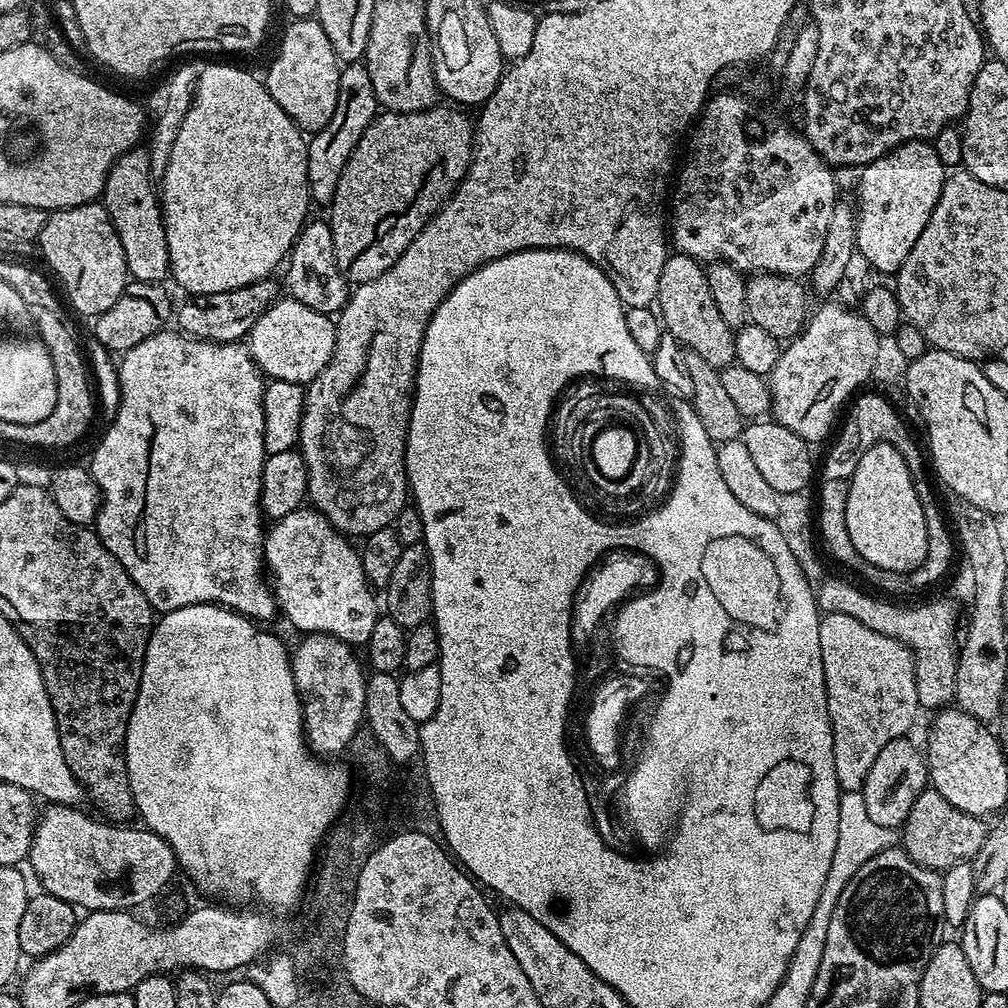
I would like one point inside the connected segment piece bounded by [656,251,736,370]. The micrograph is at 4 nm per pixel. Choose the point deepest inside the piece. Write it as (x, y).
(688, 312)

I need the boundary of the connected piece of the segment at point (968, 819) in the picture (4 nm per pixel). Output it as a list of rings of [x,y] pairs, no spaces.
[[[925,790],[914,798],[914,806],[910,806],[910,814],[904,819],[902,847],[918,866],[943,870],[963,860],[971,861],[978,850],[982,850],[988,829],[989,825],[981,817],[966,814],[950,806],[950,802],[937,796],[935,791]]]

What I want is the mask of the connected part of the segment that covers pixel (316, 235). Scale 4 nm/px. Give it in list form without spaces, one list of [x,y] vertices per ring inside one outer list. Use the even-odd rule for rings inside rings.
[[[315,218],[309,219],[305,223],[304,229],[298,234],[298,238],[292,243],[292,250],[286,257],[286,269],[288,268],[288,288],[286,284],[286,292],[291,299],[302,302],[302,306],[310,306],[310,310],[315,312],[323,312],[325,314],[336,314],[339,313],[340,309],[344,307],[344,303],[347,302],[350,295],[350,285],[344,276],[338,270],[338,262],[334,258],[334,234],[332,233],[332,225],[327,219],[315,220]]]

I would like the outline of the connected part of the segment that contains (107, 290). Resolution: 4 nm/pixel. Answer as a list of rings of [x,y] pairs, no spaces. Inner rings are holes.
[[[93,202],[53,211],[42,230],[38,247],[44,251],[45,262],[56,271],[55,279],[64,283],[68,300],[80,316],[95,318],[110,310],[110,306],[122,298],[124,288],[130,282],[118,230],[114,230],[114,222],[103,203]]]

